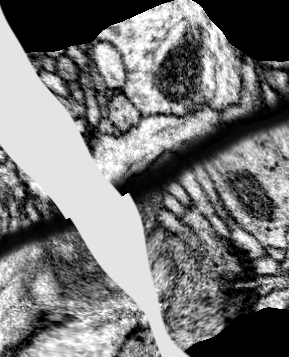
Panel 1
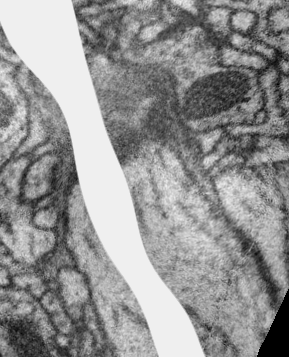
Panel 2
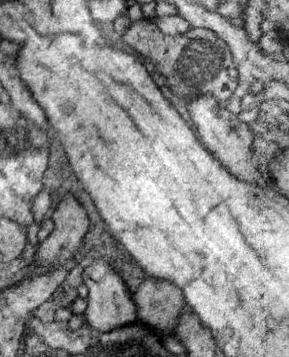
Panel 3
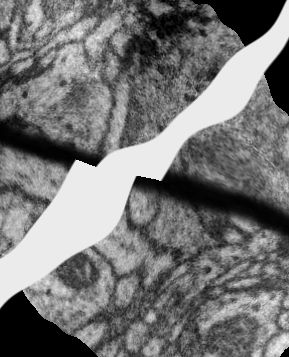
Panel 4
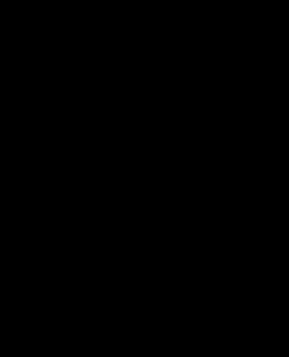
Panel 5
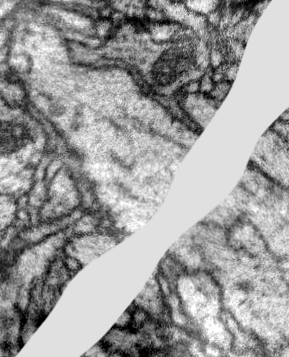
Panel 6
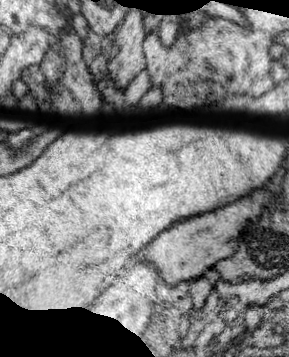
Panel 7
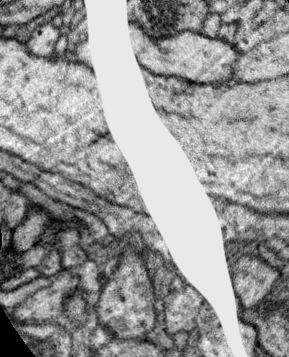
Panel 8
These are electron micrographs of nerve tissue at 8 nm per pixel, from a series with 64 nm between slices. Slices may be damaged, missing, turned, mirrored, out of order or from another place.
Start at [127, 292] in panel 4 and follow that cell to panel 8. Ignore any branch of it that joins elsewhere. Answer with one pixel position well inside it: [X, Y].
[45, 305]

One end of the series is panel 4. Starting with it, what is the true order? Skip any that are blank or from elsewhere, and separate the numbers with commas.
4, 1, 2, 6, 3, 7, 8

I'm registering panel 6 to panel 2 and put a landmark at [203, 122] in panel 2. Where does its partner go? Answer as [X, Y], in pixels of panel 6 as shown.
[171, 91]

